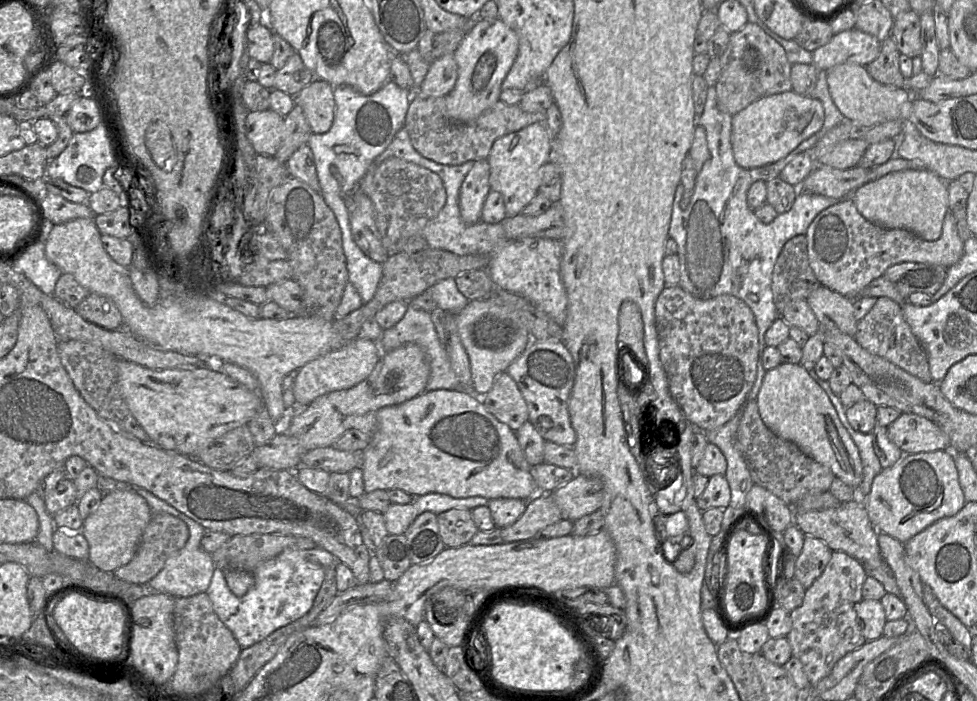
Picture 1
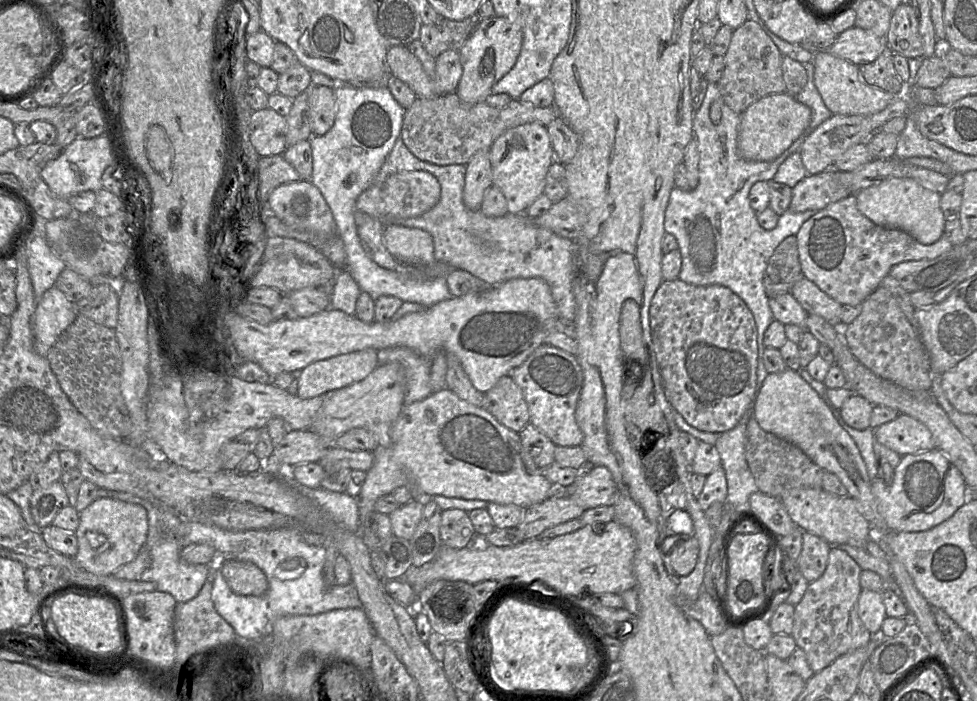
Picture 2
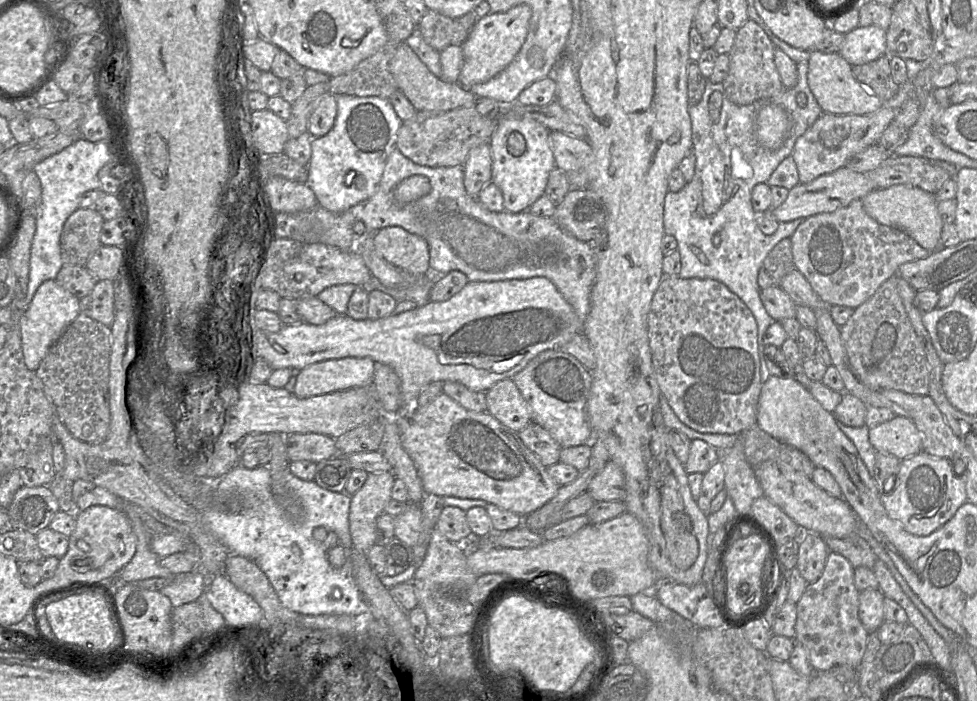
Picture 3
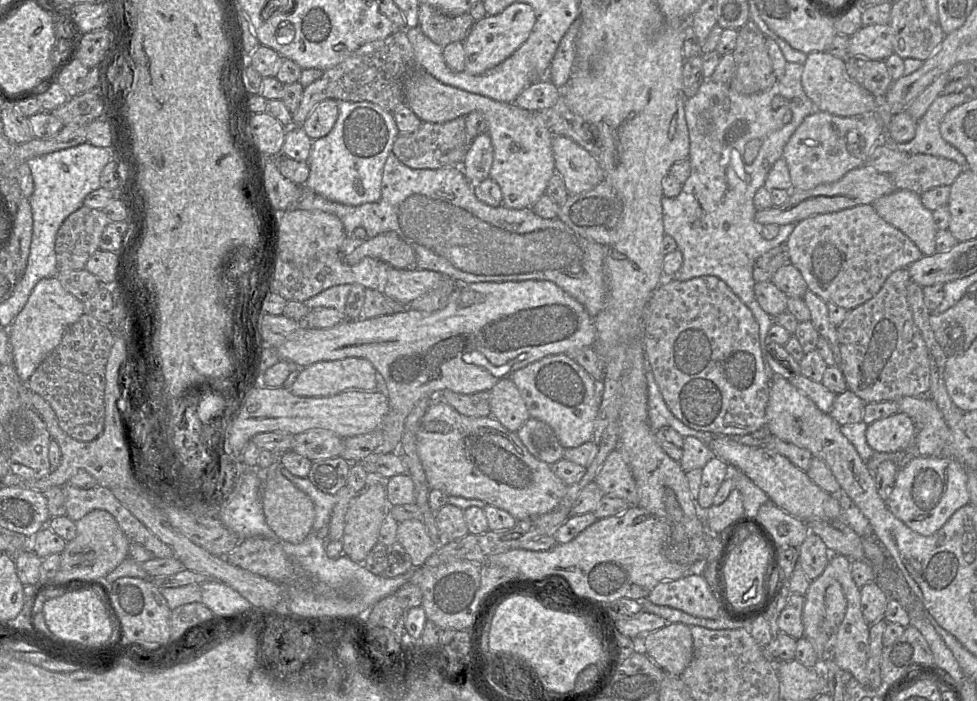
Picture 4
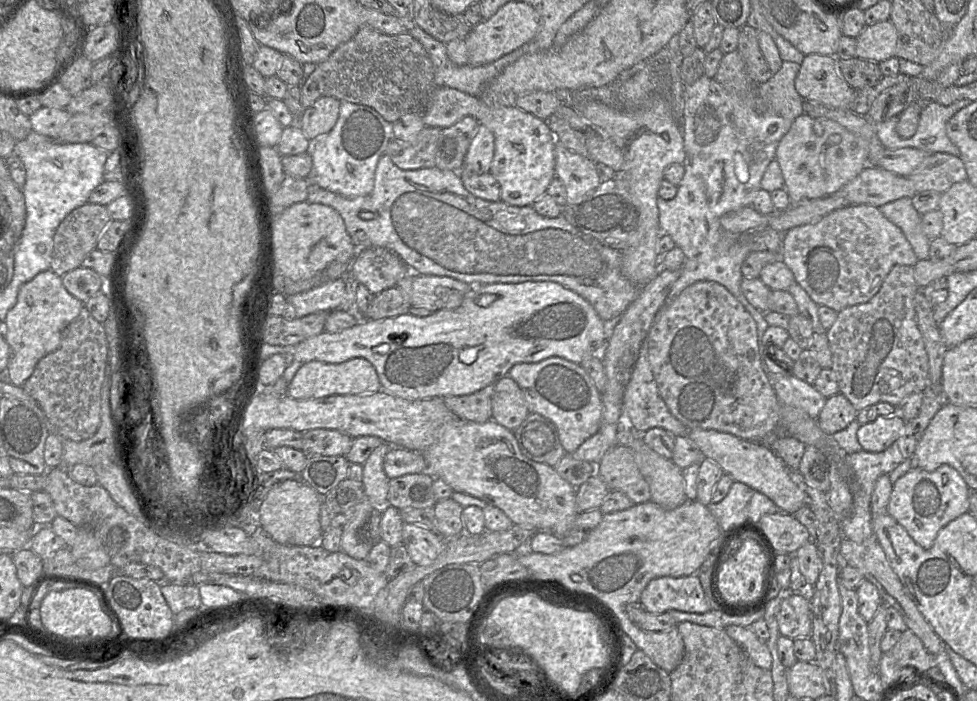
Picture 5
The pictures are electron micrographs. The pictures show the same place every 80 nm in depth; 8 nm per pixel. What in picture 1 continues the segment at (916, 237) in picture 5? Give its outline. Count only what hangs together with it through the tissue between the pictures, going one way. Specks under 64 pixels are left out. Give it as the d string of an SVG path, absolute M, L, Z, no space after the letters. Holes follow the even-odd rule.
M907 169L890 172L867 182L852 193L858 212L869 222L884 228L906 229L927 241L935 241L942 234L943 222L948 211L947 183L927 169Z

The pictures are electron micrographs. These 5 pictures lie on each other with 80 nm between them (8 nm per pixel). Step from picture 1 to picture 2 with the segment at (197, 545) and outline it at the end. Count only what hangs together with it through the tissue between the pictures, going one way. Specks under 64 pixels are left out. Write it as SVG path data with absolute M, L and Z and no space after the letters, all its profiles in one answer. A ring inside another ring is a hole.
M142 499L142 506L148 514L148 534L144 548L150 552L151 565L142 573L140 580L155 582L158 591L169 593L177 603L193 599L208 578L209 565L193 565L181 558L182 546L181 540L178 539L178 533L181 533L182 523L192 521L181 519L168 511L155 507L144 499Z

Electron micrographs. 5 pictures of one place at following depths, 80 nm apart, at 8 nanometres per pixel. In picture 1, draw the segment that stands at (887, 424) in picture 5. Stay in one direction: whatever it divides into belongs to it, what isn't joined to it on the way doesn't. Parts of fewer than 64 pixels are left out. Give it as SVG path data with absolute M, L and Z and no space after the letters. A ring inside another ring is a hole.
M901 413L887 426L887 436L904 454L951 450L950 437L934 422L912 413Z

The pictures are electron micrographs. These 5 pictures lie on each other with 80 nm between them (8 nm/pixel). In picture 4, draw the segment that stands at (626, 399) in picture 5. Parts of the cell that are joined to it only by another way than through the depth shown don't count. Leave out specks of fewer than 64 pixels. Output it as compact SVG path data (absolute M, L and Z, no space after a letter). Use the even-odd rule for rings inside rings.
M648 364L646 369L646 380L648 397L648 422L652 430L657 431L662 427L671 427L683 437L696 437L704 443L708 443L710 441L710 439L714 436L713 434L691 429L671 413L661 395Z

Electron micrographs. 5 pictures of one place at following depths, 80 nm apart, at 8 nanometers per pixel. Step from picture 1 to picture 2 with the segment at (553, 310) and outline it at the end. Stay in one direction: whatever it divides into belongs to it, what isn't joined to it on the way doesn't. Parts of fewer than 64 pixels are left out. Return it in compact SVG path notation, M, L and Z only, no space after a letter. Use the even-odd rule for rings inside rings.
M400 136L389 152L384 163L377 172L372 184L357 198L355 208L371 217L379 219L384 225L397 224L404 227L417 228L428 232L433 240L433 253L436 261L445 262L454 269L465 270L481 279L487 285L498 285L515 278L541 278L550 287L553 300L557 307L558 318L563 321L574 322L576 315L576 300L573 291L573 282L577 274L577 241L556 235L552 231L539 227L528 217L522 214L488 217L480 210L470 210L463 203L463 188L465 183L466 164L436 165L422 161L414 156L405 146ZM401 171L426 171L436 177L440 184L441 193L438 202L425 213L391 223L384 222L384 203L381 198L381 189L388 176Z

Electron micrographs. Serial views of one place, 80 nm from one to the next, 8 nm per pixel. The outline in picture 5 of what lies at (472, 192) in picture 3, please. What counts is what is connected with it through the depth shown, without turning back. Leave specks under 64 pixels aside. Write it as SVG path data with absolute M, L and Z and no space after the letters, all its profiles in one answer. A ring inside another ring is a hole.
M479 124L466 152L463 167L476 174L487 173L490 171L493 155L494 135L485 125Z

